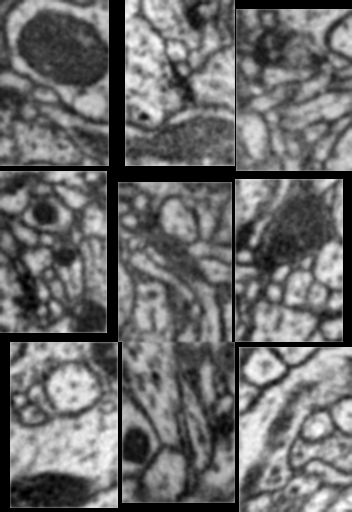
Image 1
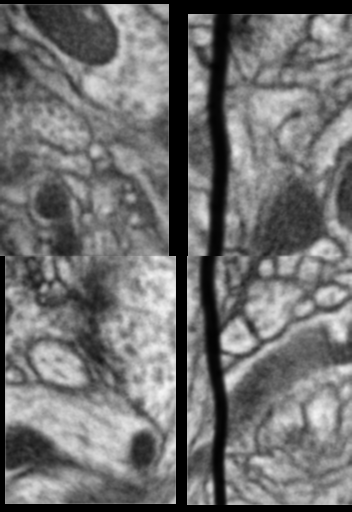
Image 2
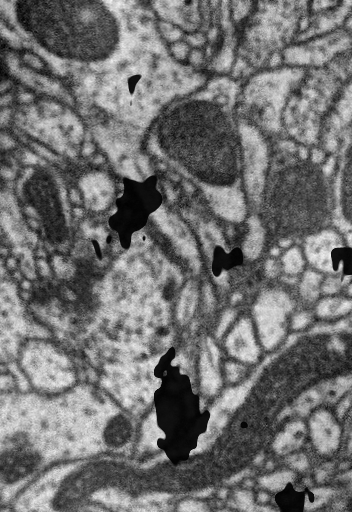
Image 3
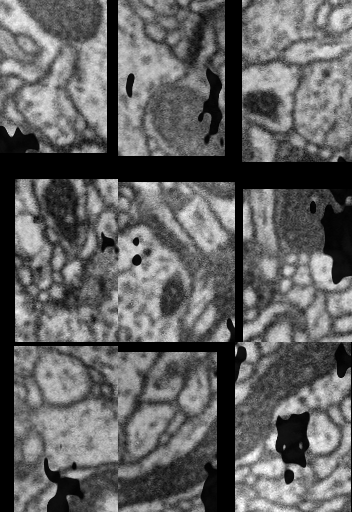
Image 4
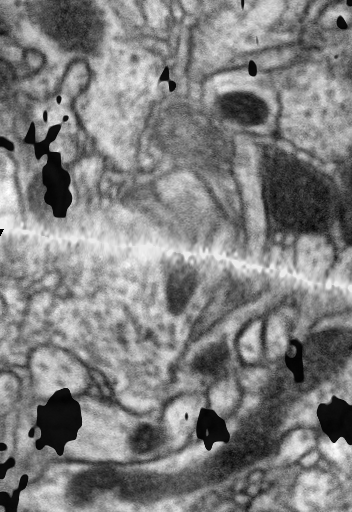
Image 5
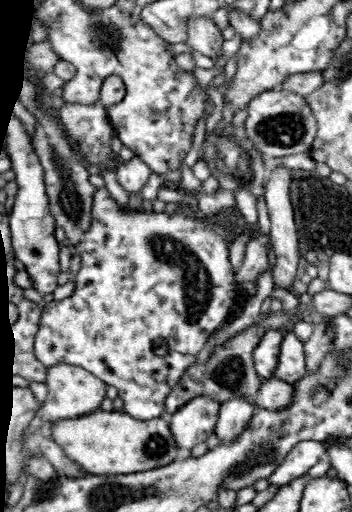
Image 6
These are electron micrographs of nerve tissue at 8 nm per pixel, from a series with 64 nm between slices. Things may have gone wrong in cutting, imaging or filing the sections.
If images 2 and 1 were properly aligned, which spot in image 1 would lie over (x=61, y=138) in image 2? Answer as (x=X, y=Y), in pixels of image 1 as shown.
(x=53, y=157)

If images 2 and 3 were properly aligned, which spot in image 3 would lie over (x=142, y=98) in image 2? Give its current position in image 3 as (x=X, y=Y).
(x=141, y=93)

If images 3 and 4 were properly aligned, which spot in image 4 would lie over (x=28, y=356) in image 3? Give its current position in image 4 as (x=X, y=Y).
(x=41, y=366)

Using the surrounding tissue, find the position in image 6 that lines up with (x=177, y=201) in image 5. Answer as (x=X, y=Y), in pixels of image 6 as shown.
(x=217, y=225)

